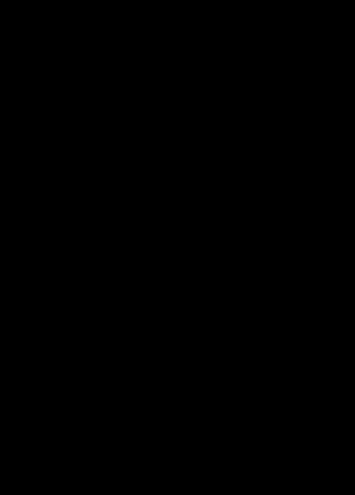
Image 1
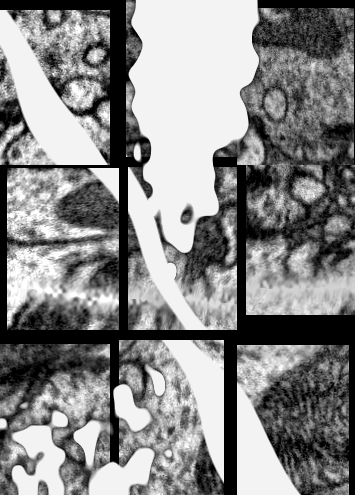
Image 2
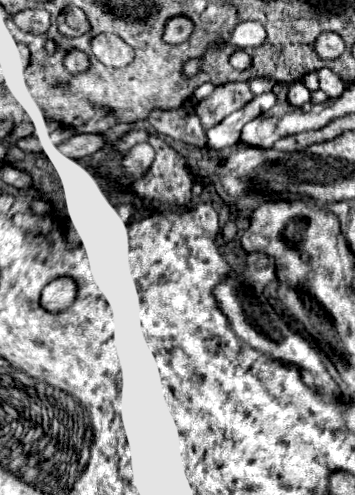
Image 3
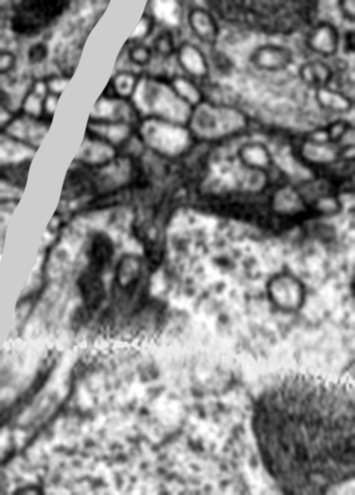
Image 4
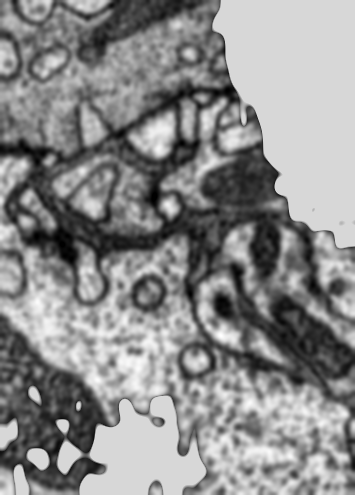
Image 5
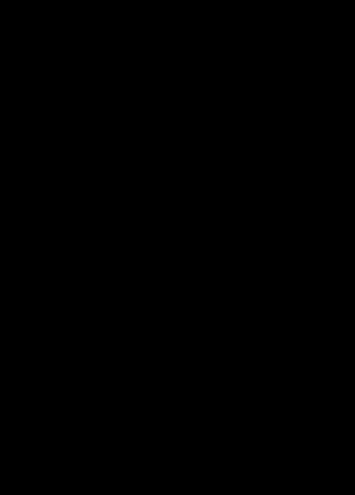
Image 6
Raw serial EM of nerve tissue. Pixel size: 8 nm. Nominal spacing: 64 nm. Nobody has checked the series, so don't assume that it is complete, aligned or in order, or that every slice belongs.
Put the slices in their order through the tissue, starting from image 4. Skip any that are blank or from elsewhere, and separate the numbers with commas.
4, 3, 5, 2

